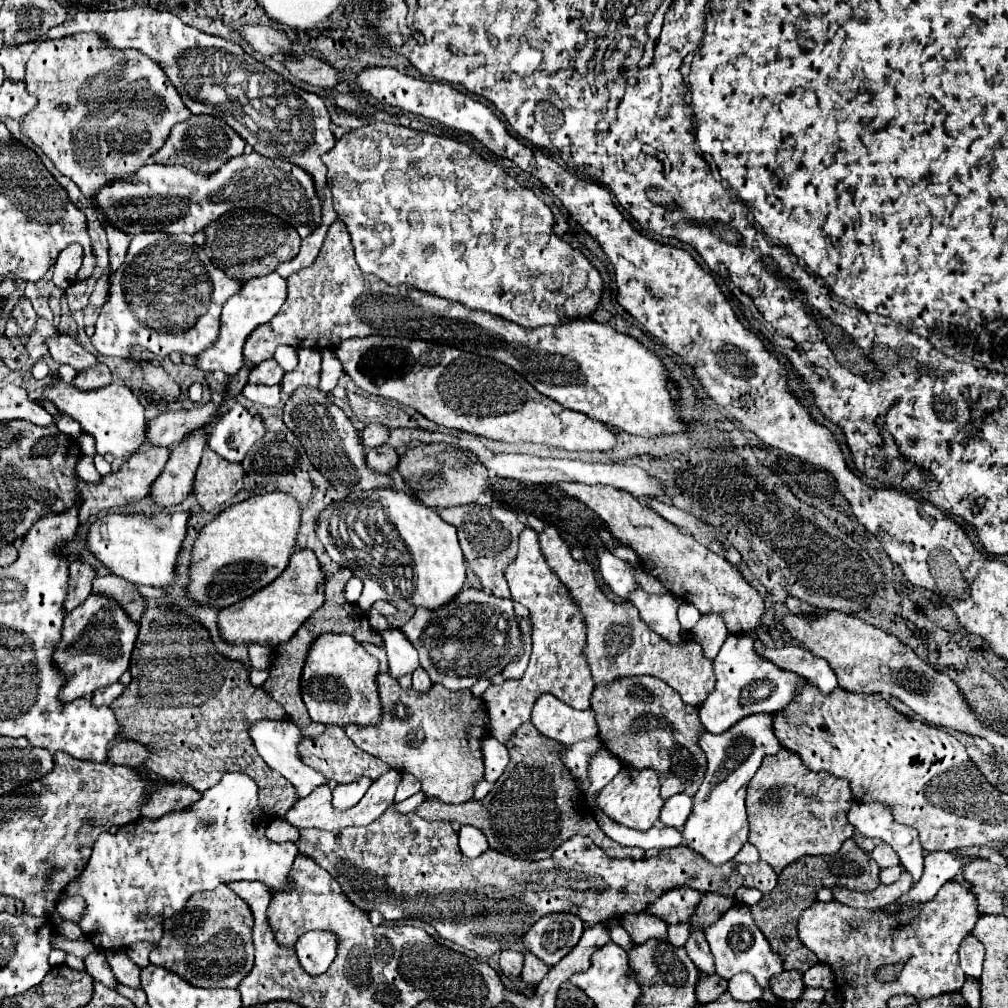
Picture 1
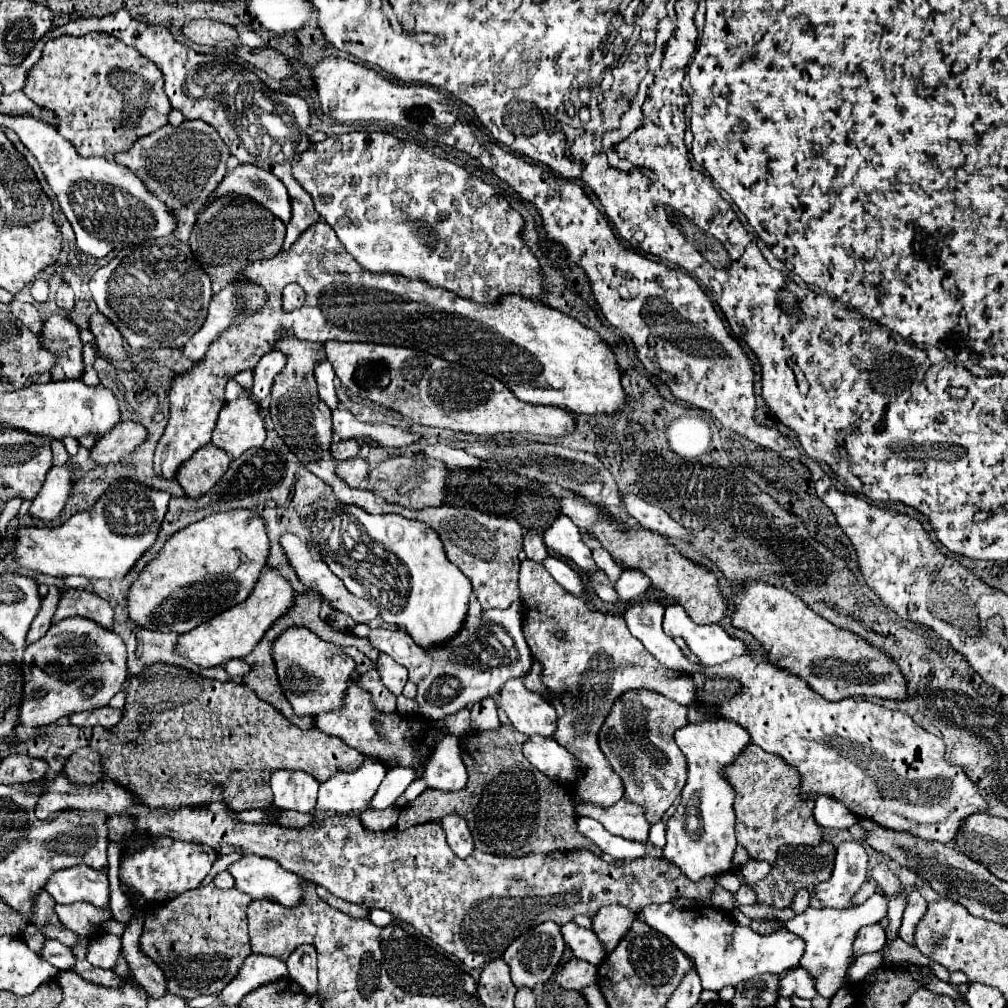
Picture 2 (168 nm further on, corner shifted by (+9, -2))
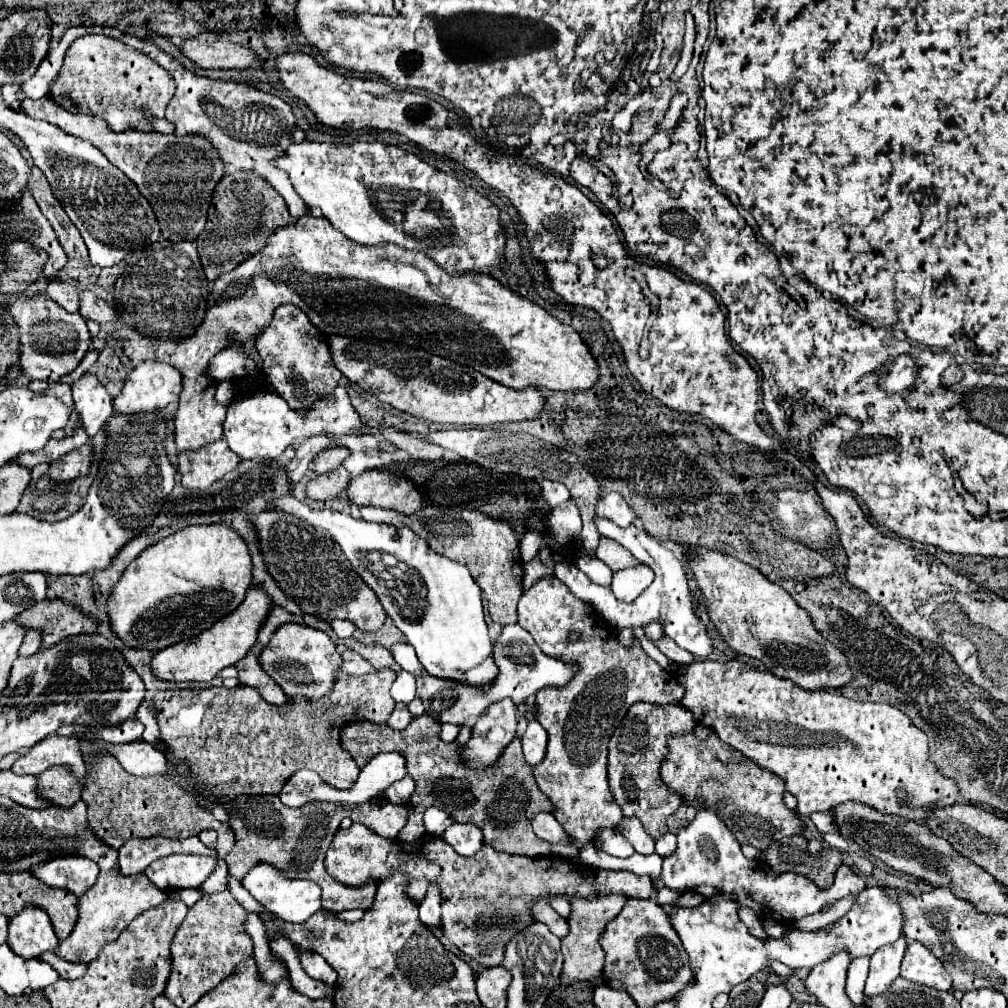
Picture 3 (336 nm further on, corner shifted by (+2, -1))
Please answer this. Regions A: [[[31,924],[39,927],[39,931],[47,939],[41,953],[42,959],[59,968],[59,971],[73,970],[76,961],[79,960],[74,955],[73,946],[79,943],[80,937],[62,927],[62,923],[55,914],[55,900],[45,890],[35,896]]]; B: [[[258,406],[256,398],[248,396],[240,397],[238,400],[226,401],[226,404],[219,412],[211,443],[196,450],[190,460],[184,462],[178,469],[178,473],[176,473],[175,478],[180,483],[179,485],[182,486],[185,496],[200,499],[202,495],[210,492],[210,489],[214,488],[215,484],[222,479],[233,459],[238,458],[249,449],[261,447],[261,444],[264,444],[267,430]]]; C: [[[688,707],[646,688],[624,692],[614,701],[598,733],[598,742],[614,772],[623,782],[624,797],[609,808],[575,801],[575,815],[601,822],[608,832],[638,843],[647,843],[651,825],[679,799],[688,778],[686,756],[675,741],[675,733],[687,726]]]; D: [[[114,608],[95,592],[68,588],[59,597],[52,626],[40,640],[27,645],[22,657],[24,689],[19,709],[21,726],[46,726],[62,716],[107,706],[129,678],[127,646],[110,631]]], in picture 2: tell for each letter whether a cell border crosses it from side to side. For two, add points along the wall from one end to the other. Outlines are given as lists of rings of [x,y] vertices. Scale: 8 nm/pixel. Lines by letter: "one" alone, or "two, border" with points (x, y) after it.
A: two, border (47, 940), (56, 939), (67, 947), (72, 948)
B: two, border (210, 443), (219, 447), (231, 460)
C: two, border (624, 797), (638, 803), (642, 807), (645, 818), (650, 825)
D: two, border (53, 623), (71, 615), (81, 615), (108, 629)

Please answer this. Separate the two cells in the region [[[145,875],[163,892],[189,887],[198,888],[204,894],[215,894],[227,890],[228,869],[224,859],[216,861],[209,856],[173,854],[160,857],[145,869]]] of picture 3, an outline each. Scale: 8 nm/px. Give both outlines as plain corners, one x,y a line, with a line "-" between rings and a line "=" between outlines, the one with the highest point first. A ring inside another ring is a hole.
173,854
156,859
145,869
145,875
163,892
199,888
216,864
216,859
209,856
=
224,859
217,861
214,871
209,875
208,879
201,883
198,890
204,894
215,894
220,891
227,890
228,869

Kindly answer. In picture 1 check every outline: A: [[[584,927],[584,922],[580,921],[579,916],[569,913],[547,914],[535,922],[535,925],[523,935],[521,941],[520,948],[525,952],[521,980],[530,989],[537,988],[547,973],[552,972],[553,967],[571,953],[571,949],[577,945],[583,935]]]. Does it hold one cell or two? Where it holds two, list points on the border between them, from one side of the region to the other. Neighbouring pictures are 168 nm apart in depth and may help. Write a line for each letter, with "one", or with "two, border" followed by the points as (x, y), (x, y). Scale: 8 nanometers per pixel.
A: two, border (525, 952), (531, 952), (551, 969)

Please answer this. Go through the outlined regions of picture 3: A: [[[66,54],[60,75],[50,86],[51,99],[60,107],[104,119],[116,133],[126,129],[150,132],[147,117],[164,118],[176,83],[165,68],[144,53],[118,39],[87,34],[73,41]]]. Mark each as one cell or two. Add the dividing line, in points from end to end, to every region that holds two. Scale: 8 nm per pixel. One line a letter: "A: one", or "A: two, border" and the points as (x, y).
A: one

